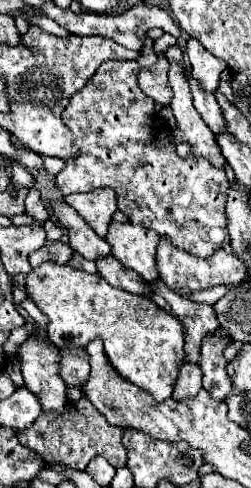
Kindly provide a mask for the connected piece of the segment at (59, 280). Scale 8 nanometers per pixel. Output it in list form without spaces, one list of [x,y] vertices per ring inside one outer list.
[[[42,262],[38,268],[32,268],[28,272],[24,284],[26,284],[26,296],[32,298],[34,304],[48,316],[48,326],[46,326],[48,338],[56,348],[62,350],[68,346],[86,346],[88,342],[98,338],[104,342],[104,352],[108,356],[110,366],[124,380],[152,394],[156,402],[162,402],[172,396],[172,384],[178,376],[178,368],[184,356],[184,330],[182,330],[182,324],[172,314],[164,312],[144,296],[134,296],[116,288],[110,288],[110,284],[100,274],[88,274],[68,264]]]

